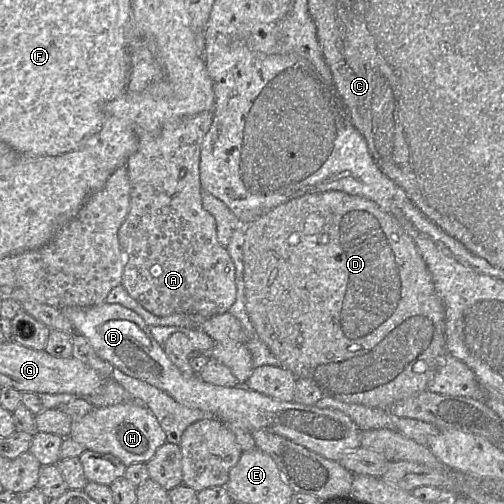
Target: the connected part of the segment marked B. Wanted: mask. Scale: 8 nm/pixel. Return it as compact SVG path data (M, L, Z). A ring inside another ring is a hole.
M103 302L85 308L63 307L60 312L70 321L75 332L89 341L101 359L126 375L166 392L178 403L222 421L229 429L241 428L249 433L265 430L333 461L339 461L343 454L361 446L362 431L338 410L278 401L245 385L220 387L204 382L198 375L185 377L167 357L163 346L152 337L151 327L138 314L120 304Z

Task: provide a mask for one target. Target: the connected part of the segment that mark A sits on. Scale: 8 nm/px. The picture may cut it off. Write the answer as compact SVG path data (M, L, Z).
M205 111L183 118L164 127L161 132L151 139L140 139L138 150L126 162L130 180L130 209L127 217L118 230L118 241L125 255L125 267L122 276L122 285L135 301L150 313L165 317L172 314L201 314L206 317L227 312L236 296L235 268L225 249L217 240L215 220L211 214L204 210L201 200L200 184L200 152L205 135L212 124L212 112Z

